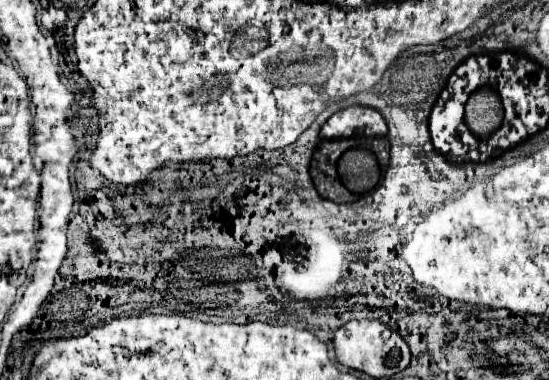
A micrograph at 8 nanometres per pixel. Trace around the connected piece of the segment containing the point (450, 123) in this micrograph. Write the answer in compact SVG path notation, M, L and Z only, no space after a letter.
M469 82L463 92L450 92L453 83L448 83L432 108L429 131L434 147L446 153L447 144L453 143L454 136L469 149L476 142L470 131L459 131L464 125L464 106L470 94L476 89Z

